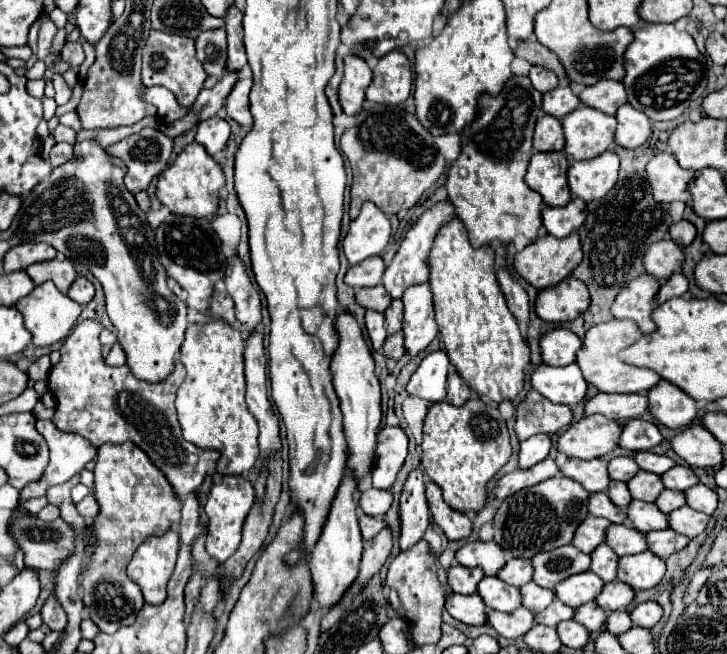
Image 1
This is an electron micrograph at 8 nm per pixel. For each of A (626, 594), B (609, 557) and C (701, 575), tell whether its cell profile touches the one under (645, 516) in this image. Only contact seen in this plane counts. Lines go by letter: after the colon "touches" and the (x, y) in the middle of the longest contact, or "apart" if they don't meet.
A: apart
B: apart
C: apart

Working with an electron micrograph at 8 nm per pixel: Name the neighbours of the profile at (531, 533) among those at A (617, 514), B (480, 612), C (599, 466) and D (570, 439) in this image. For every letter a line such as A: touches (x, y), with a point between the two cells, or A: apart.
A: touches (587, 504)
B: apart
C: touches (576, 481)
D: apart

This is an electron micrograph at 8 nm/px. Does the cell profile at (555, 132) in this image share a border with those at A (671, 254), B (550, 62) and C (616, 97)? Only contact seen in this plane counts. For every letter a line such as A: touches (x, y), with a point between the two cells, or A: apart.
A: apart
B: apart
C: apart

